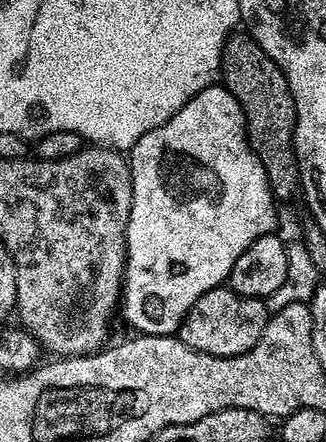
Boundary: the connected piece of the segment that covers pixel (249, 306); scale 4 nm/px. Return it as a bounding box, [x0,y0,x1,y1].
[178,286,269,356]

